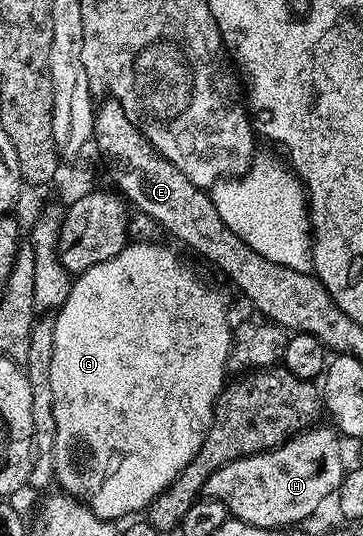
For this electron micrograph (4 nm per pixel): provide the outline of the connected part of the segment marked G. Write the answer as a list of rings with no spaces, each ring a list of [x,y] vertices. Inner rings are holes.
[[[142,239],[137,242],[139,245],[133,243],[127,244],[124,249],[114,257],[108,259],[106,262],[96,263],[95,266],[88,267],[83,273],[77,274],[73,278],[70,294],[62,308],[57,310],[56,316],[53,318],[54,324],[54,346],[52,347],[51,359],[51,385],[52,385],[52,403],[54,404],[54,421],[56,423],[55,431],[55,446],[52,447],[54,476],[53,480],[56,482],[57,488],[61,492],[71,496],[82,499],[83,504],[89,506],[96,516],[102,520],[119,520],[118,517],[134,513],[142,510],[142,512],[149,508],[151,502],[154,501],[156,495],[160,495],[169,485],[172,484],[180,475],[180,471],[184,471],[184,467],[188,467],[188,463],[192,463],[192,459],[200,451],[200,447],[206,438],[206,432],[209,431],[211,423],[214,421],[214,406],[218,404],[218,395],[224,388],[224,382],[227,380],[228,366],[230,363],[230,342],[232,340],[232,321],[230,325],[230,317],[226,314],[226,297],[214,285],[206,285],[206,281],[189,265],[186,261],[181,261],[172,250],[166,245],[150,245],[149,240]]]

